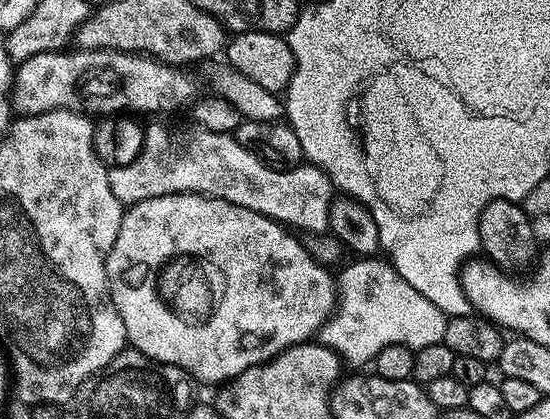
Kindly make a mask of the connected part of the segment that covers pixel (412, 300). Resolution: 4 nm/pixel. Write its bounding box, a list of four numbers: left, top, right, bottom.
[318,256,448,366]

